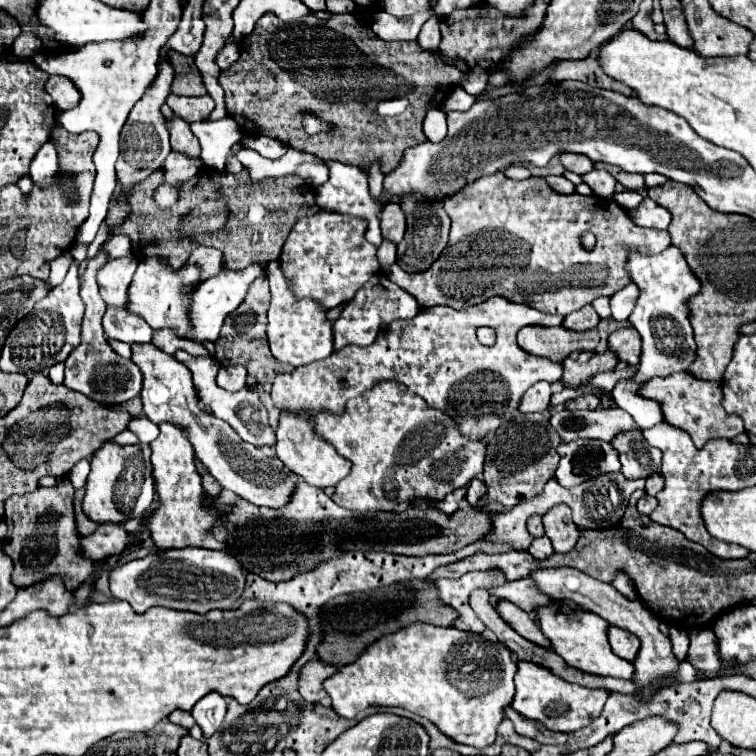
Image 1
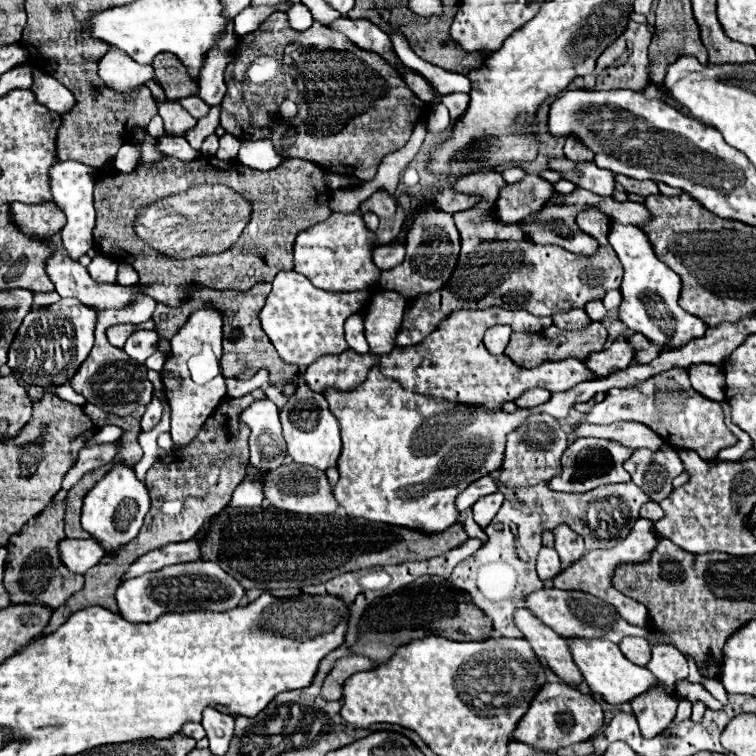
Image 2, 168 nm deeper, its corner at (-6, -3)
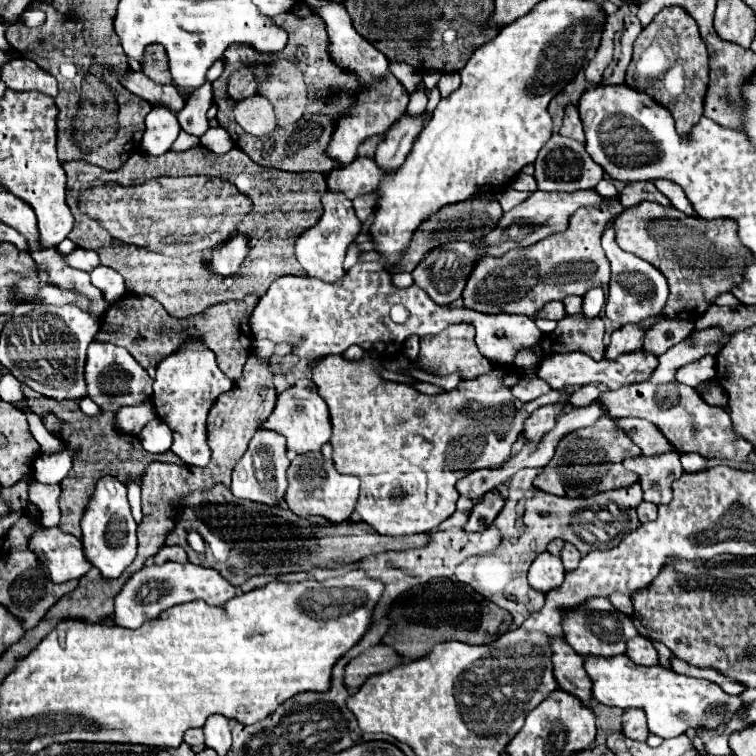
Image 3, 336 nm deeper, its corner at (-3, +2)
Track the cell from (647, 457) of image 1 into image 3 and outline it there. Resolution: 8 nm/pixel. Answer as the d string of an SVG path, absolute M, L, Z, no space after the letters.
M676 451L656 457L640 455L634 459L626 459L624 467L640 475L644 501L656 505L672 501L672 481L676 481L684 473L680 465L680 455Z

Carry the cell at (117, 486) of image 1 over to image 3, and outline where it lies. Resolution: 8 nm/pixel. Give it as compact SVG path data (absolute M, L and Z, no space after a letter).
M102 477L96 483L96 491L90 497L90 505L82 517L82 545L86 559L100 569L100 575L104 579L116 579L120 573L134 561L136 557L136 523L130 513L126 487L118 479Z

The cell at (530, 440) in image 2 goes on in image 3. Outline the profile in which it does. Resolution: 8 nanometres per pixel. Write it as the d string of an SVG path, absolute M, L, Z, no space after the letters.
M560 399L558 403L544 405L544 407L536 409L536 411L528 417L528 421L524 423L524 437L526 437L526 441L538 443L540 437L554 427L556 415L560 415L566 405L568 405L568 399Z

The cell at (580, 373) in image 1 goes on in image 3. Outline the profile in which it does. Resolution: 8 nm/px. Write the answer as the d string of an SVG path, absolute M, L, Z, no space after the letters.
M628 323L612 333L612 341L606 347L606 357L616 359L616 355L622 355L626 351L638 351L642 349L646 327L642 323Z

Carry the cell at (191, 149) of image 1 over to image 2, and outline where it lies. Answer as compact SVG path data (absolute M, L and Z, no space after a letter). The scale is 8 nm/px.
M171 100L159 104L159 116L165 122L167 136L185 136L187 130L191 130L197 124L197 120L189 112L183 112L179 102L171 102Z

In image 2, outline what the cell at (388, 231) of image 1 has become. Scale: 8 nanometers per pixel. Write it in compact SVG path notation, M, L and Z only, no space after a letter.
M379 190L361 204L361 212L367 212L367 210L375 212L381 218L393 218L397 212L397 204L385 190Z

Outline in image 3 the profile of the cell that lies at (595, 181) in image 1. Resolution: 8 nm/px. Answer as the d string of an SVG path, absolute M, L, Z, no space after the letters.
M552 135L552 139L540 149L538 159L534 161L534 167L536 167L534 179L536 179L540 191L566 191L566 193L572 193L572 191L594 187L604 175L602 167L596 165L590 159L590 155L586 153L582 143L572 141L568 137L562 137L562 135Z

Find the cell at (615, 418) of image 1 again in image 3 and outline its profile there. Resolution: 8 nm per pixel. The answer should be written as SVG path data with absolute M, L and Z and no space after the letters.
M628 417L628 419L616 419L616 423L620 423L620 427L630 435L630 439L642 449L642 453L646 457L648 455L662 455L662 453L668 453L674 449L668 443L668 439L662 435L662 431L646 419Z

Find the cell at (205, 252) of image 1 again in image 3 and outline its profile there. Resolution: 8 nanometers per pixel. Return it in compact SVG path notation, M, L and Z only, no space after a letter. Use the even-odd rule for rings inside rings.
M126 295L122 299L122 305L112 303L110 309L100 315L100 331L96 333L94 341L114 343L126 347L136 361L140 361L142 367L150 367L150 363L156 367L162 359L176 353L186 341L190 339L202 339L202 343L216 355L220 371L236 381L242 375L242 367L250 355L248 345L252 341L252 331L248 327L248 315L252 313L252 307L256 307L258 297L248 295L242 301L226 301L208 307L204 313L188 317L188 319L174 319L170 317L164 307L148 297L148 295ZM136 339L144 339L144 345L134 345Z

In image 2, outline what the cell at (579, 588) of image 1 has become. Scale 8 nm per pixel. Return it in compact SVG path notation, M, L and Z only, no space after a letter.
M653 644L651 646L651 660L647 664L649 672L655 674L657 678L657 684L655 688L651 688L649 692L643 692L641 696L637 696L635 700L631 700L631 706L633 706L633 714L637 716L639 720L639 728L643 732L643 736L651 738L659 732L663 732L675 718L675 710L677 710L677 698L675 698L675 688L677 688L677 682L679 680L685 680L687 678L687 660L685 656L673 646L673 644Z

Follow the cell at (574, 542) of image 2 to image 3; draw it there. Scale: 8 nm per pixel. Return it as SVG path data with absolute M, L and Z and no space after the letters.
M566 543L564 549L562 549L562 555L560 555L562 563L564 563L564 569L566 571L574 571L578 567L578 561L580 561L580 553L578 549L572 545L572 543Z

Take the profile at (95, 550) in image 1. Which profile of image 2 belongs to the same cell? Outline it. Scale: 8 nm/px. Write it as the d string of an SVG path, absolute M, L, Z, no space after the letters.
M65 538L59 544L59 552L61 552L63 564L67 564L67 568L75 574L85 574L105 554L103 546L95 538L89 538L89 540L69 540L69 538Z

